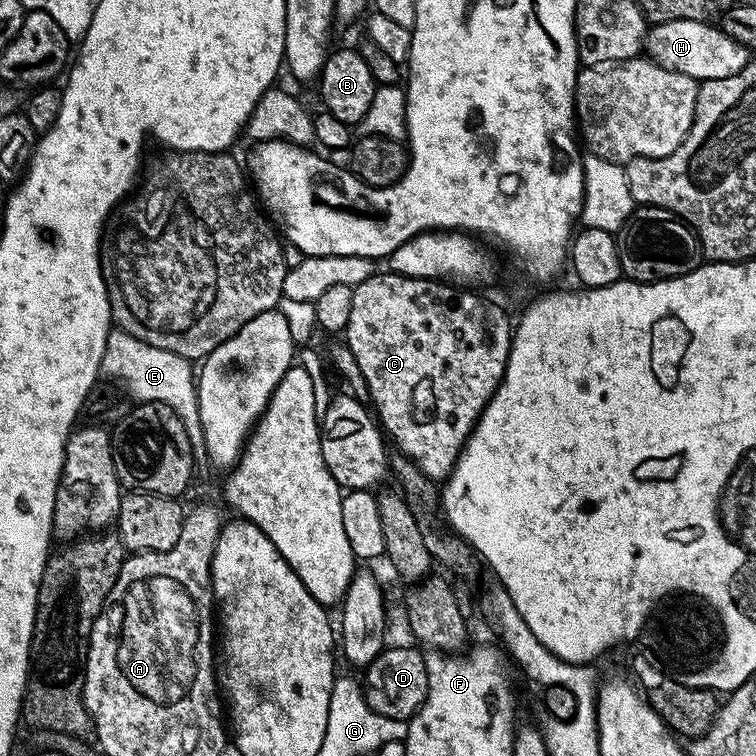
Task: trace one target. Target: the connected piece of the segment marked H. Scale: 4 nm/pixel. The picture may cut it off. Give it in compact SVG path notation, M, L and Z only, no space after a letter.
M667 20L661 24L652 24L644 37L643 51L649 60L656 64L666 66L666 70L674 70L678 74L686 74L698 82L717 80L718 78L730 78L730 74L738 74L749 62L750 50L745 44L734 42L734 38L726 35L723 27L711 28L711 23L699 20Z

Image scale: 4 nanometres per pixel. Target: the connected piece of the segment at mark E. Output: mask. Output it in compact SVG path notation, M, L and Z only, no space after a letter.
M114 328L107 336L106 350L103 352L100 363L100 373L103 377L110 376L122 380L137 403L158 401L170 406L186 426L193 465L198 468L209 465L205 436L202 434L201 418L198 414L196 372L191 361L174 354L173 351L150 346L149 343L134 338L129 332Z

